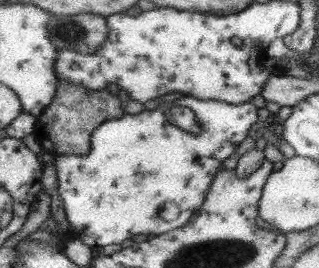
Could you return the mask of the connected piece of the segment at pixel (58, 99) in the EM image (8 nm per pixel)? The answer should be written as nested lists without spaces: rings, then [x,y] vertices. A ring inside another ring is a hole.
[[[59,78],[55,96],[37,118],[33,134],[41,149],[53,154],[53,157],[69,154],[85,156],[91,150],[93,130],[102,122],[124,116],[121,102],[118,95],[112,94],[108,89],[89,90],[80,84]]]

